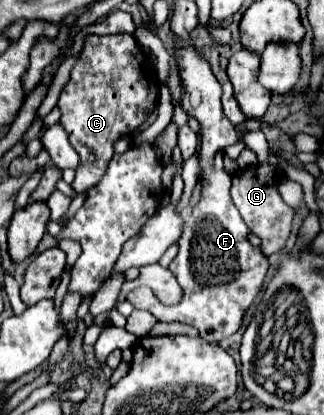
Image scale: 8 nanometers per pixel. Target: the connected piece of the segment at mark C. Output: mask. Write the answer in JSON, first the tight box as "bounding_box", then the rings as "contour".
{"bounding_box":[58,34,160,194],"contour":[[[114,34],[114,36],[88,36],[84,50],[74,64],[70,72],[70,80],[64,84],[58,100],[58,108],[62,110],[60,124],[66,128],[70,136],[70,144],[80,156],[80,166],[76,170],[76,178],[72,182],[72,188],[76,194],[88,192],[98,180],[104,176],[104,168],[108,166],[108,160],[114,154],[114,140],[118,140],[122,134],[132,134],[156,108],[158,102],[158,90],[160,82],[156,76],[156,68],[144,48],[138,44],[138,40],[130,34]]]}

